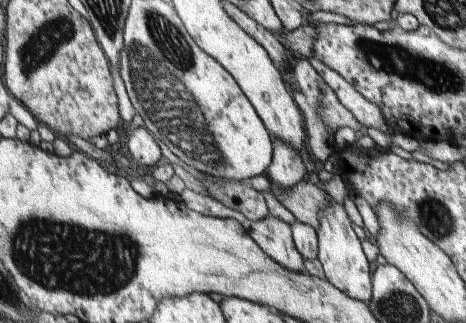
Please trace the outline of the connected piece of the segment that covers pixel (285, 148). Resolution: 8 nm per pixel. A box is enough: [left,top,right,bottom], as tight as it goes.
[266,136,306,188]

